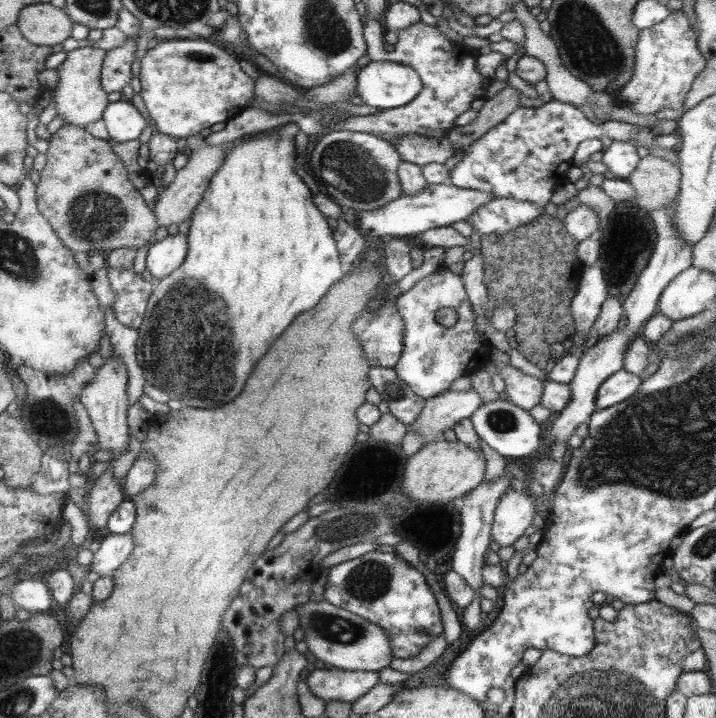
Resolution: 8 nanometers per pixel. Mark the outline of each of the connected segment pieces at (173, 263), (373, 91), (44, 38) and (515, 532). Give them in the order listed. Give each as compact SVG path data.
M183 234L167 235L148 248L146 270L158 281L182 264L187 253L187 238Z
M371 61L355 72L355 91L363 104L382 110L405 106L421 90L417 73L409 66Z
M37 3L23 7L15 25L27 42L51 47L69 38L72 24L63 9L50 3Z
M507 490L493 508L490 537L499 546L511 546L533 524L535 513L534 498L528 491Z

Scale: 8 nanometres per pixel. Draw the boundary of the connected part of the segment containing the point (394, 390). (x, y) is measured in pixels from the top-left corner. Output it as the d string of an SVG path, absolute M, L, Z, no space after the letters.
M369 367L367 378L371 386L379 393L380 400L387 402L389 413L395 416L399 422L408 426L417 418L425 400L411 391L409 386L396 375L394 368Z

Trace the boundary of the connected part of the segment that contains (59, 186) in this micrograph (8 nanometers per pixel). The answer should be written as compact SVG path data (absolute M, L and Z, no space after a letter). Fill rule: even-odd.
M63 125L50 138L44 153L45 165L35 188L35 204L63 247L73 254L89 254L108 250L116 252L121 248L137 251L150 242L158 229L155 214L147 208L139 191L129 182L123 163L111 150L107 140L93 137L84 128L73 125Z

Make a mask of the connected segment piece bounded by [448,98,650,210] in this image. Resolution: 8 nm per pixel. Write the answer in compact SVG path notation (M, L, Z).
M553 98L535 109L518 106L504 121L463 148L463 156L448 172L449 184L491 192L495 198L525 200L543 210L555 188L568 182L565 172L571 168L573 153L580 142L602 135L633 141L635 133L645 129L649 131L650 127L621 121L595 125L584 110Z

